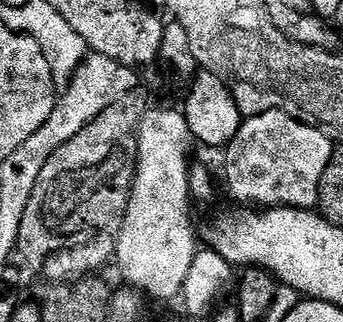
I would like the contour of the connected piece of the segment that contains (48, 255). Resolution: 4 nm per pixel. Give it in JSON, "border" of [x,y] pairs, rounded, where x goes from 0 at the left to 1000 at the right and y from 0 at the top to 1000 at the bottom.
{"border":[[[335,332],[297,342],[262,391],[230,410],[222,432],[157,466],[111,565],[76,652],[64,665],[64,702],[52,714],[55,792],[82,804],[82,820],[105,845],[120,845],[140,876],[198,876],[213,863],[242,863],[289,848],[303,817],[338,792],[338,742],[362,686],[362,655],[385,599],[385,568],[397,550],[397,469],[402,416],[420,348],[338,348]]]}

